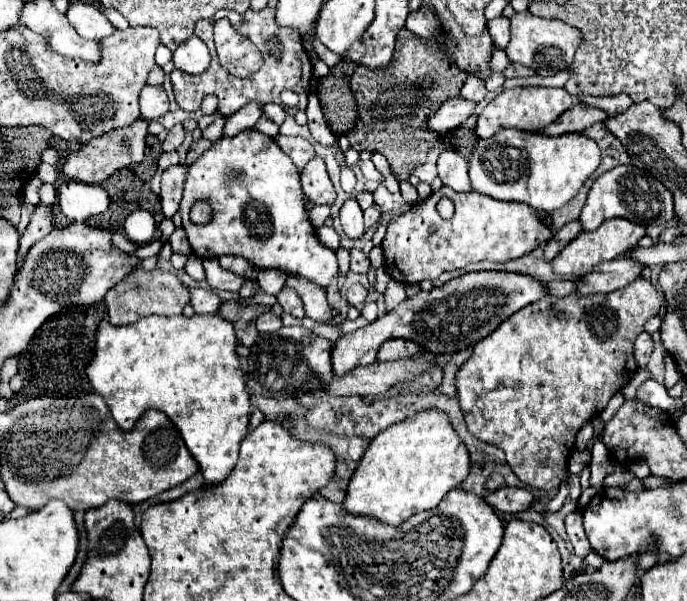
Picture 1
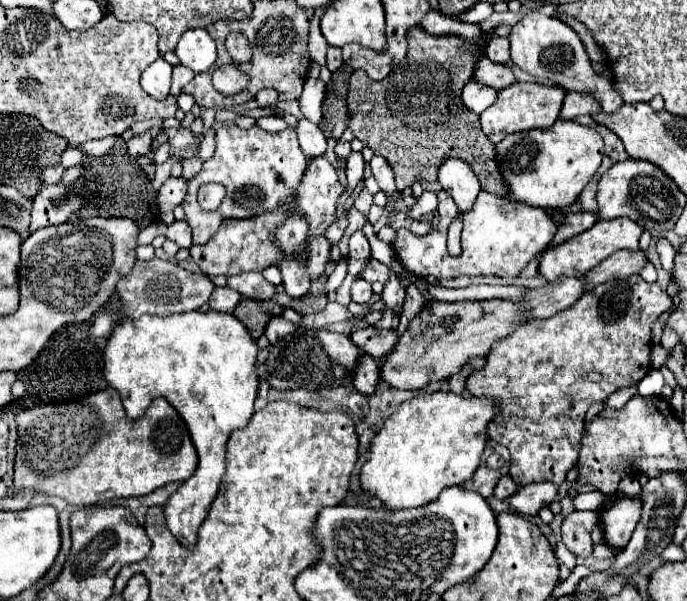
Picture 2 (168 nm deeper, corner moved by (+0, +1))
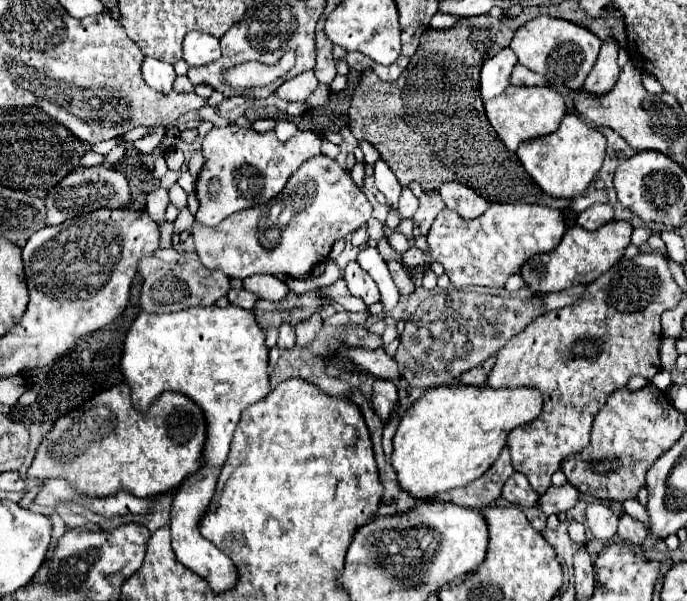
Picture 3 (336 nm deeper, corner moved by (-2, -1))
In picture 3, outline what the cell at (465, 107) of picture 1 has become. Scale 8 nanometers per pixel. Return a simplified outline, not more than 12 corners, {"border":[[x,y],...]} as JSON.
{"border":[[510,47],[484,61],[480,91],[484,101],[508,87],[518,59]]}

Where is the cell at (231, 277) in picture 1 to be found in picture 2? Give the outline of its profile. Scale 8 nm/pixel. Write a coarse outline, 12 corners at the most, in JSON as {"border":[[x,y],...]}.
{"border":[[260,273],[228,279],[246,299],[272,299],[274,285]]}

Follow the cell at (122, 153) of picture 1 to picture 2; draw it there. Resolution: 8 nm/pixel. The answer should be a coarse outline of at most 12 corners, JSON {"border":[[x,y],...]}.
{"border":[[144,131],[128,141],[130,157],[150,151],[152,135]]}

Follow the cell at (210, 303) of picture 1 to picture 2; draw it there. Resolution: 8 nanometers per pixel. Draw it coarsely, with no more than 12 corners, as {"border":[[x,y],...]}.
{"border":[[216,287],[208,305],[232,313],[242,295],[230,287]]}

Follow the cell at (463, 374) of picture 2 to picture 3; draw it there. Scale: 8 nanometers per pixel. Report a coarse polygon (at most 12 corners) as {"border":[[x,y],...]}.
{"border":[[496,357],[484,365],[466,371],[460,381],[464,385],[484,385]]}

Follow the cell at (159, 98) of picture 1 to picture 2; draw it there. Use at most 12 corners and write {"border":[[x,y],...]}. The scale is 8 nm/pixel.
{"border":[[158,57],[142,73],[142,87],[154,99],[170,93],[172,65]]}

